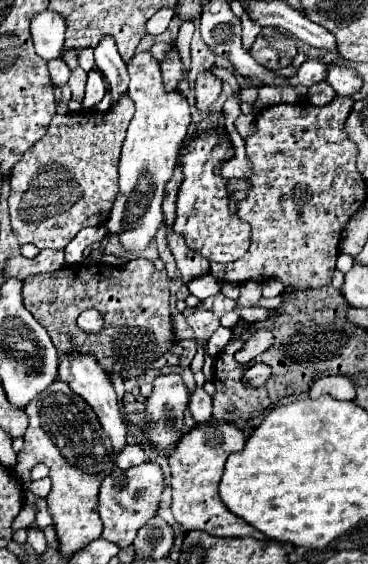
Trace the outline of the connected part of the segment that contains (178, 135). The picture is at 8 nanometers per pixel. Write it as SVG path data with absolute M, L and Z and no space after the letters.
M139 52L129 60L129 98L135 102L135 116L127 128L127 138L123 142L121 150L121 160L119 160L119 194L113 202L109 220L105 222L107 230L113 236L119 236L119 242L125 250L125 256L131 256L135 252L141 252L149 246L149 242L155 238L155 232L163 224L163 196L165 196L165 186L173 174L173 168L179 160L179 148L185 142L187 128L191 124L191 110L187 98L183 98L177 92L167 94L161 82L161 70L159 62L151 58L149 52Z

